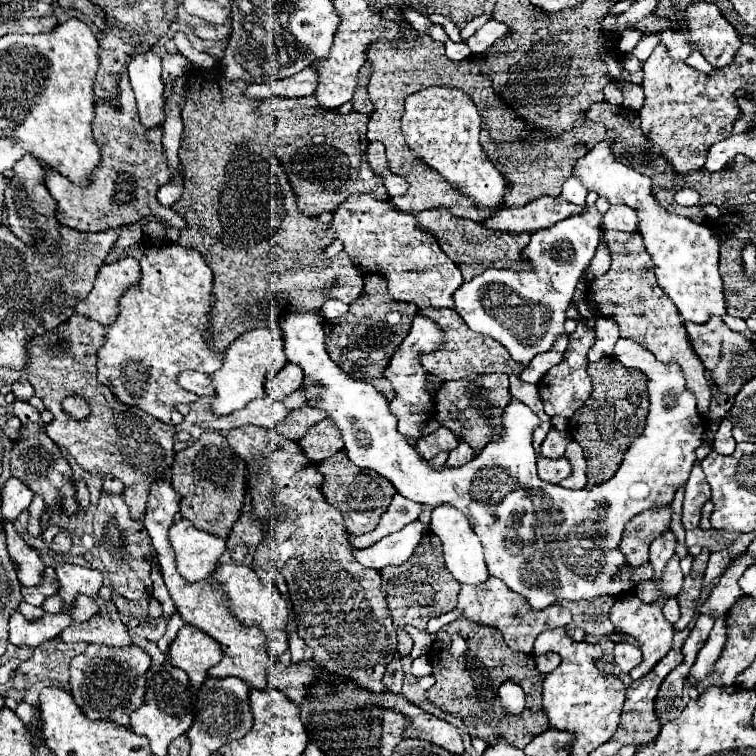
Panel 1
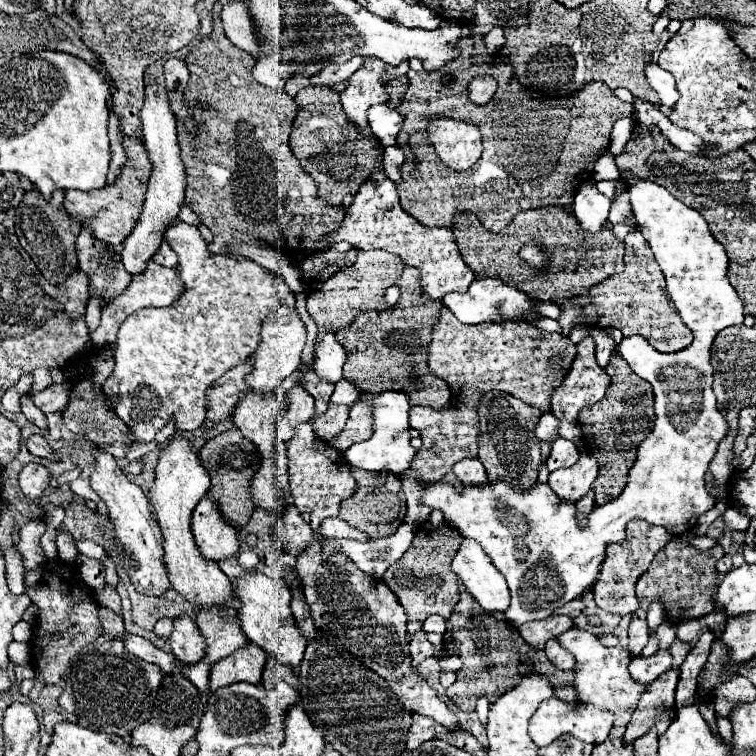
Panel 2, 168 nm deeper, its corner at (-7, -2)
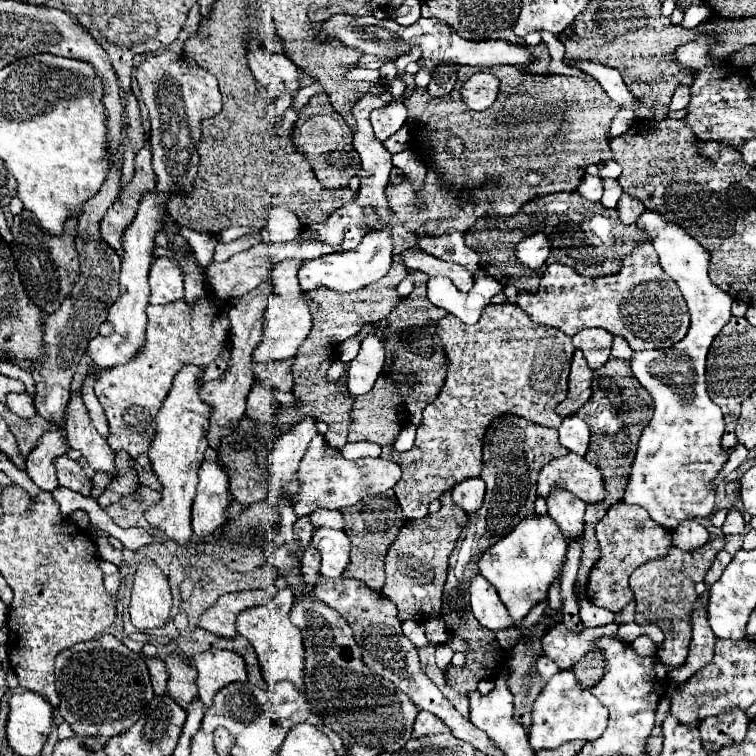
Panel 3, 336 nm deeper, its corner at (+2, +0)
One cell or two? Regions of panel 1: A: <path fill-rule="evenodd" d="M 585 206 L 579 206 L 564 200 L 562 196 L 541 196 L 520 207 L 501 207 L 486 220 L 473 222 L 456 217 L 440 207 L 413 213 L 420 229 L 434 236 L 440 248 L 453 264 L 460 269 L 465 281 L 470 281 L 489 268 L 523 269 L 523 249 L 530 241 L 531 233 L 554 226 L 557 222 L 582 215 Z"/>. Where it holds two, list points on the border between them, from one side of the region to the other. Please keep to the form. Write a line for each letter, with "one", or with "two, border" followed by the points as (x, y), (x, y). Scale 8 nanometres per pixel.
A: two, border (478, 222), (488, 230), (526, 232), (530, 234)

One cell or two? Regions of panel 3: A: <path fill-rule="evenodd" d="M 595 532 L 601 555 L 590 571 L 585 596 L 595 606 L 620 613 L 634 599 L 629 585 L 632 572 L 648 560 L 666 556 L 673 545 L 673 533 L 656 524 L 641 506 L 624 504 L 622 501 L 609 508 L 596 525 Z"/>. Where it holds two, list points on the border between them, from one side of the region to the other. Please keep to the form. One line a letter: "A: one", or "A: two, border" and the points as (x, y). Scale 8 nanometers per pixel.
A: one

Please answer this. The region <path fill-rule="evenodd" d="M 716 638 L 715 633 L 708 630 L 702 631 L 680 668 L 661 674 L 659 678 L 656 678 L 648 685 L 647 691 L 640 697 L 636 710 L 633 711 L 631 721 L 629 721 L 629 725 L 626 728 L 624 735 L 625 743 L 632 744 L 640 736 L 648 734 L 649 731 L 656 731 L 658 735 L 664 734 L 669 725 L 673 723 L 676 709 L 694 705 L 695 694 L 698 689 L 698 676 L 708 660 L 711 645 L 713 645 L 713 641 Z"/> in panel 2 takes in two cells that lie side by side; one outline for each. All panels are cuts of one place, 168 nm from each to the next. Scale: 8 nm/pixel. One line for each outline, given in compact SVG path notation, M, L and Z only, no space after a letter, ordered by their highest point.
M708 630L702 631L695 640L696 644L692 647L690 654L678 668L680 672L675 691L676 709L694 705L698 676L708 660L711 645L716 638L715 633Z
M679 669L669 670L648 685L626 728L625 743L632 744L649 731L656 731L658 735L667 731L676 715L675 691L679 672Z

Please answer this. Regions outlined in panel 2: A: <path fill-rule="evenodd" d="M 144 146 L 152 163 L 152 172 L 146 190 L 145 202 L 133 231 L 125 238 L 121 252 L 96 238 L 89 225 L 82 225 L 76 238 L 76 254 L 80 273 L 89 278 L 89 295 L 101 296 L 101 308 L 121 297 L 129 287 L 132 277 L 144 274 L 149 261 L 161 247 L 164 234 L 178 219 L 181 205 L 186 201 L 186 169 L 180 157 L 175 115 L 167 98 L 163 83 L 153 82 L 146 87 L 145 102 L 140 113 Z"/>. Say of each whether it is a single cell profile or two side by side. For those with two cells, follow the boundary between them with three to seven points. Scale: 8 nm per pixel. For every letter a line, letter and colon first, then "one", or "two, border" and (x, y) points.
A: two, border (120, 253), (122, 265), (132, 276)

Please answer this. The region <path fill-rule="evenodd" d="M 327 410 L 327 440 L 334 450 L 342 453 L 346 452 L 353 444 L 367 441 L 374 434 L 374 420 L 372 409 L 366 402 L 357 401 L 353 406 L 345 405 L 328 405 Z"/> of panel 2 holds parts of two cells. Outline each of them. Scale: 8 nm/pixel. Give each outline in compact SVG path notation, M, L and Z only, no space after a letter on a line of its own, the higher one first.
M357 401L350 406L349 418L344 424L344 429L329 445L334 450L346 452L353 444L367 441L374 434L374 420L372 409L366 402Z
M328 405L328 407L327 440L334 440L344 429L344 424L349 418L350 407L345 405Z

